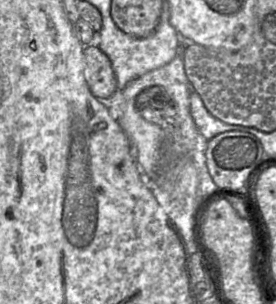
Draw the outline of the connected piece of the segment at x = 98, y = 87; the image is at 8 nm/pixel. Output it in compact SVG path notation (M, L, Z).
M84 46L85 78L92 94L99 100L107 100L117 90L117 81L111 61L98 46Z

